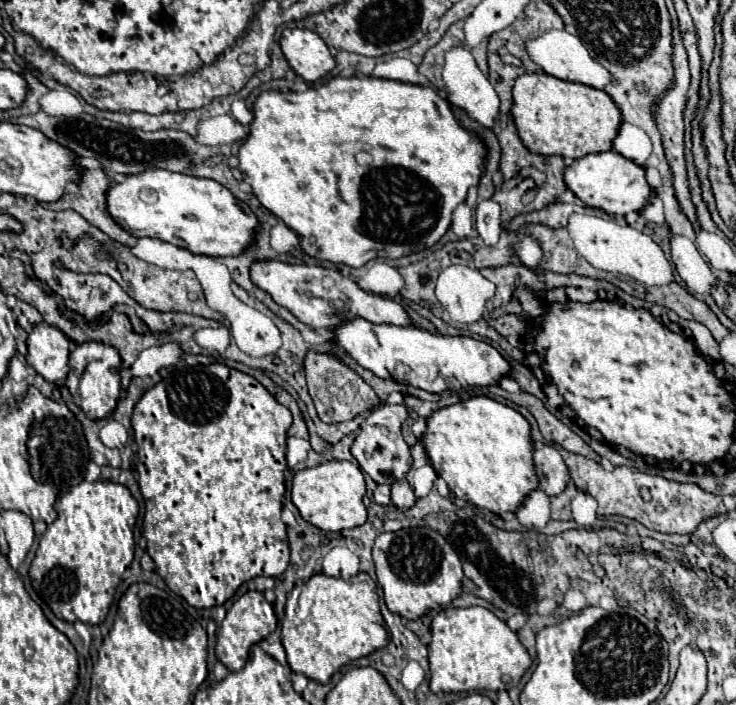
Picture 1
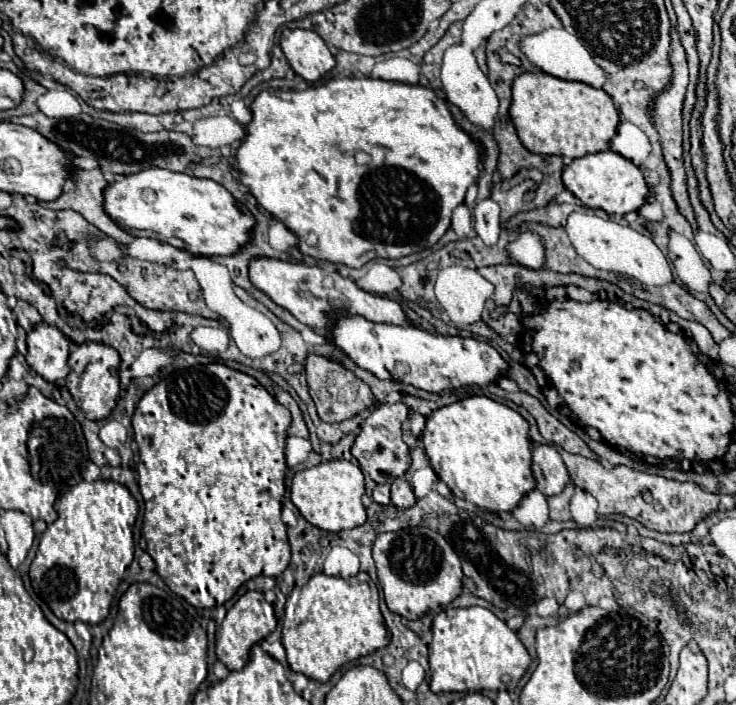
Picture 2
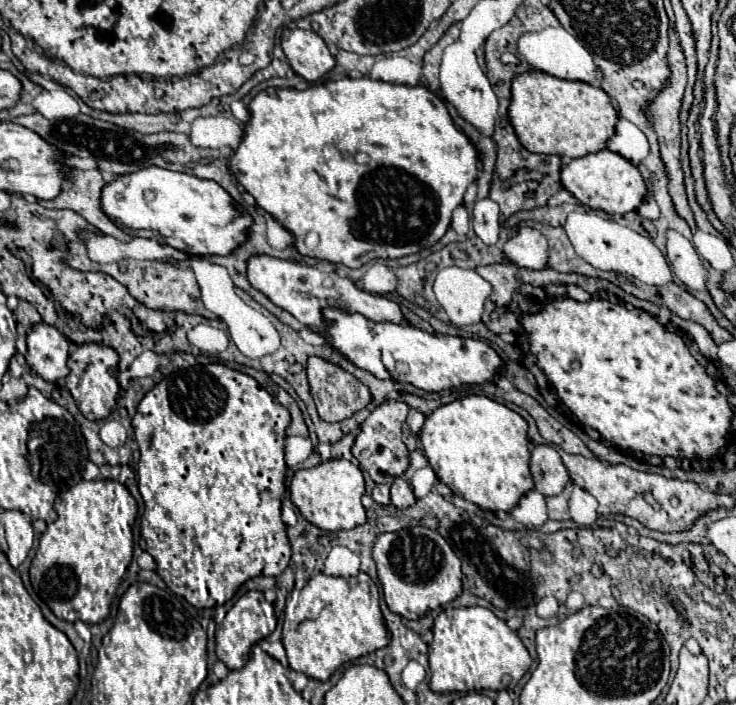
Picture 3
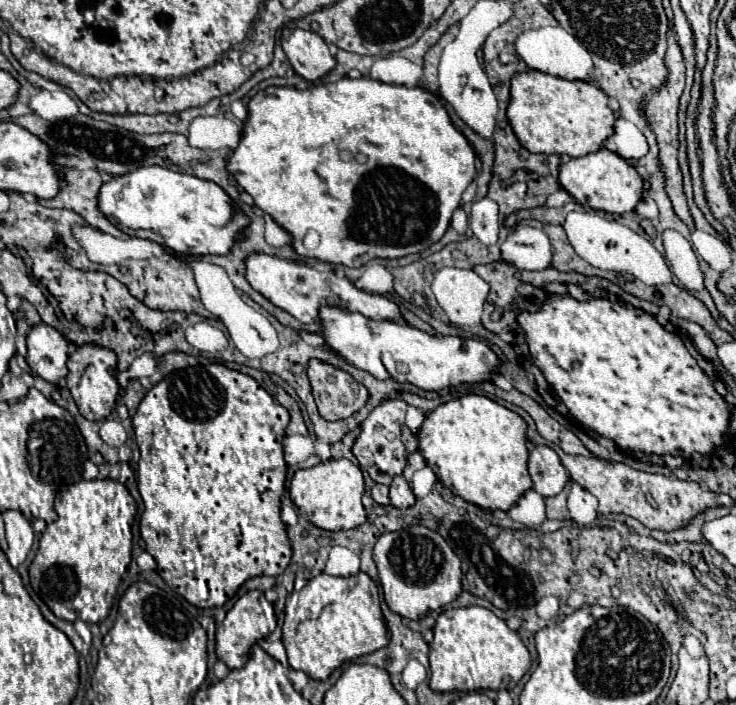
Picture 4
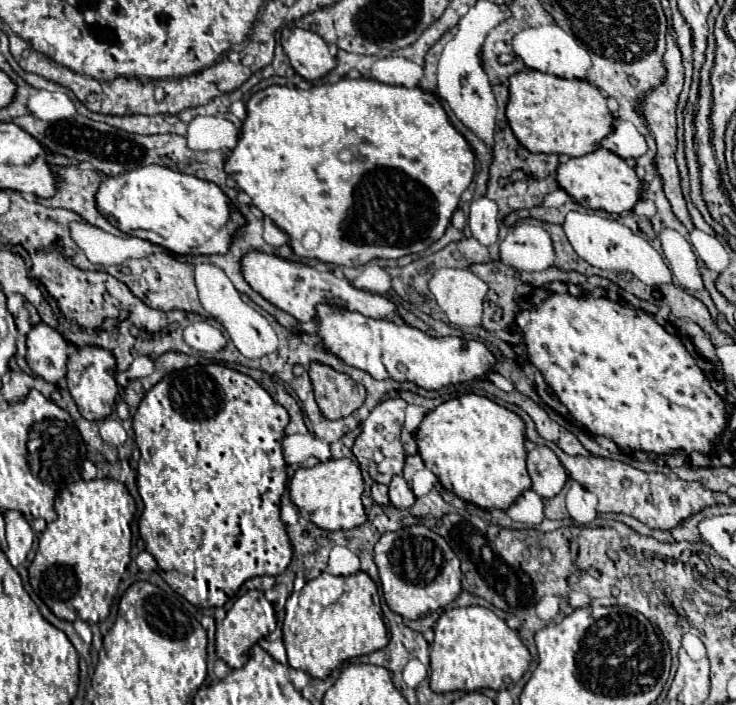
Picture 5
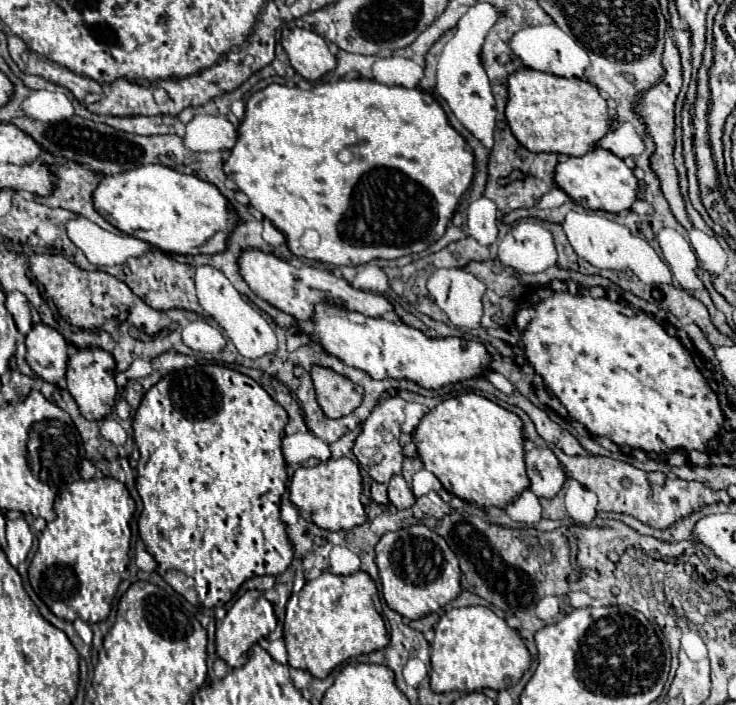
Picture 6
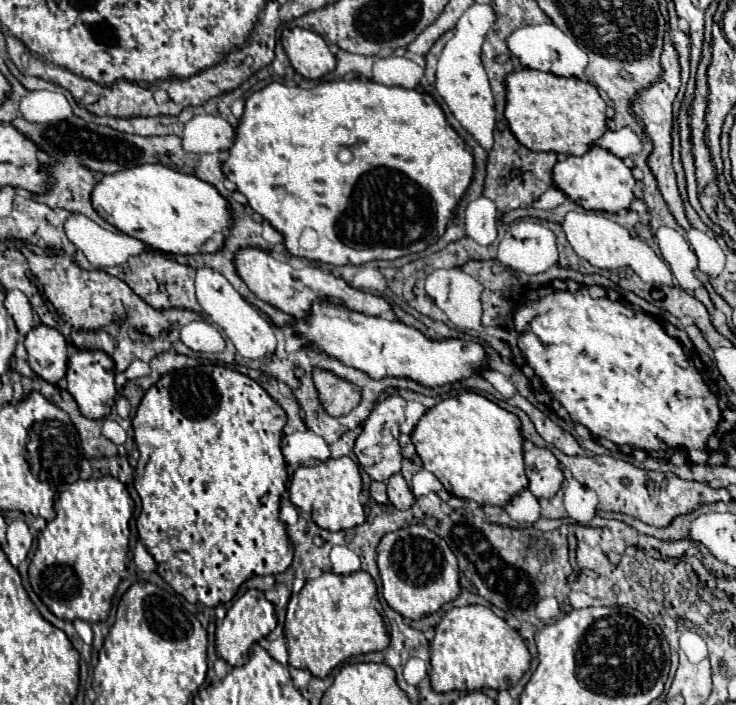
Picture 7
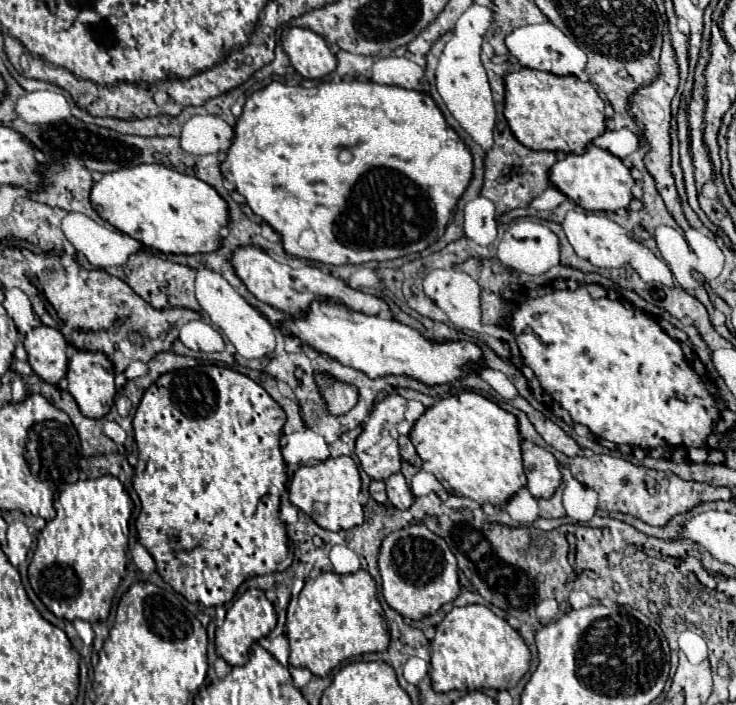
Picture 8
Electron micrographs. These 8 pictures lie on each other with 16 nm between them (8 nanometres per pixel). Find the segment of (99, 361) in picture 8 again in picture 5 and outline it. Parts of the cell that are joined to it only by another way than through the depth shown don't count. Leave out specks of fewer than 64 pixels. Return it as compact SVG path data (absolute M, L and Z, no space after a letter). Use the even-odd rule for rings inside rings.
M84 346L78 348L70 358L68 358L68 390L72 394L72 398L76 400L80 414L86 420L104 420L106 416L110 416L114 402L116 402L116 394L118 394L118 386L116 386L116 360L114 354L104 350L104 348L96 348L96 346Z

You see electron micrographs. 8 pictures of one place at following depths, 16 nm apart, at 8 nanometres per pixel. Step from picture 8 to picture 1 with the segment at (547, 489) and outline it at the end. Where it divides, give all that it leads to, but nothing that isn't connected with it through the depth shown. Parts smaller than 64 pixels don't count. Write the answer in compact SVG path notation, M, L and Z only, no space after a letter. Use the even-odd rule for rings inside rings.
M534 444L534 472L538 476L538 490L548 496L560 494L570 482L570 472L554 446Z

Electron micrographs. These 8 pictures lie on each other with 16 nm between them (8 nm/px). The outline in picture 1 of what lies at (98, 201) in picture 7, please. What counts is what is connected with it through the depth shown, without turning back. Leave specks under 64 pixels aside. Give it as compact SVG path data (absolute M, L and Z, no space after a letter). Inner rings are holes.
M148 168L114 182L106 190L106 210L120 228L136 238L158 238L202 256L240 254L252 244L258 226L256 216L246 204L238 202L222 184L162 168Z

